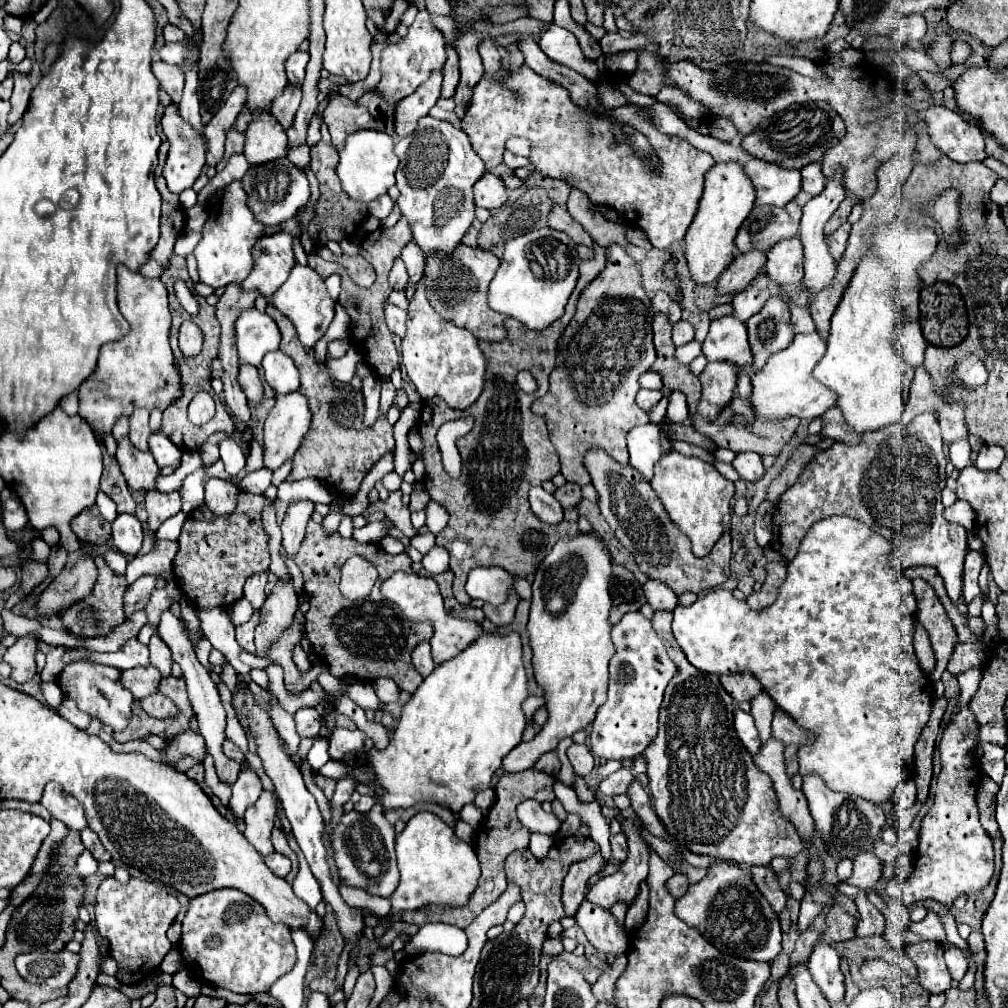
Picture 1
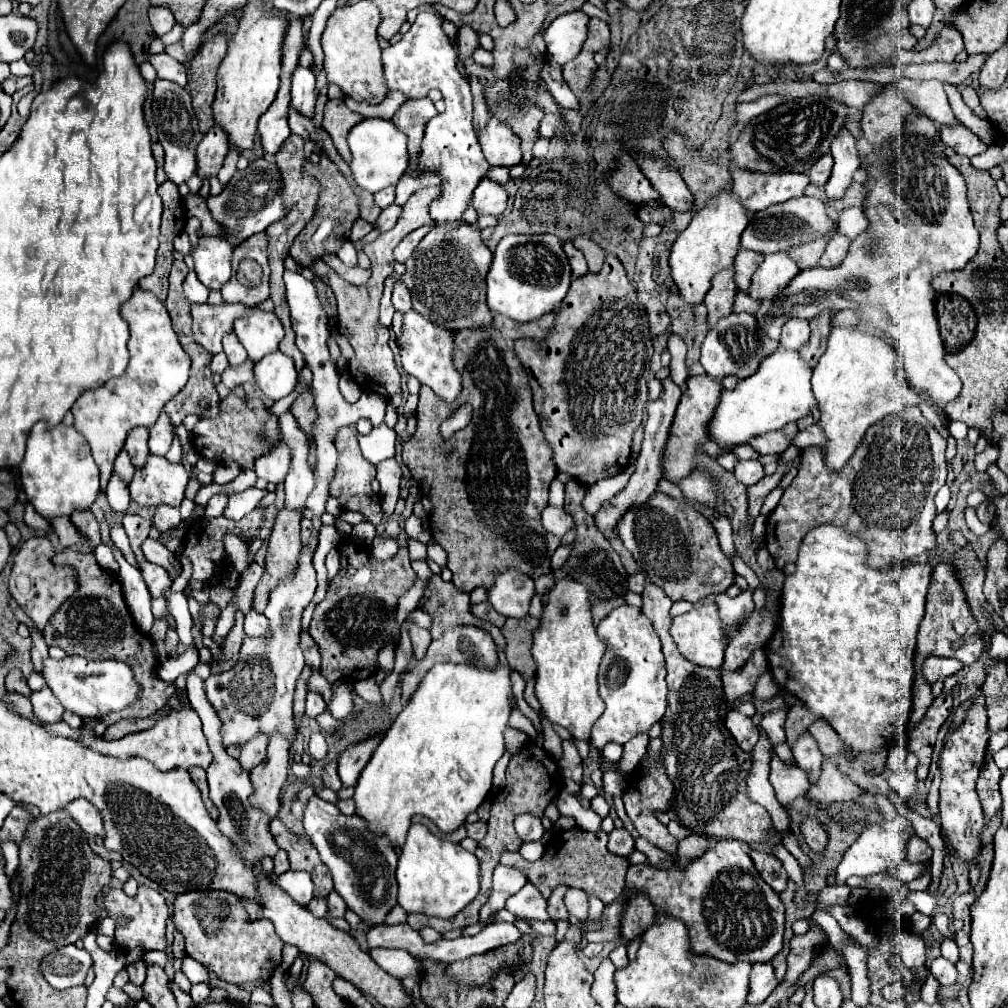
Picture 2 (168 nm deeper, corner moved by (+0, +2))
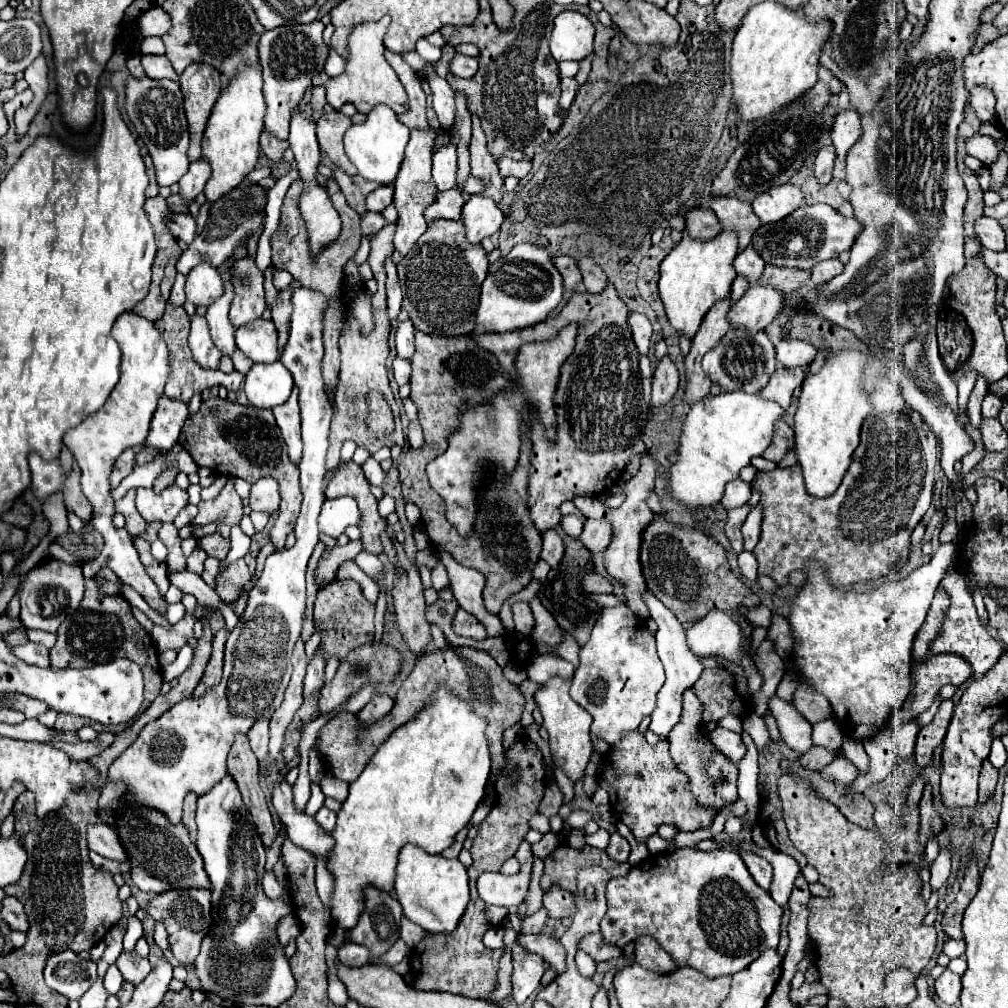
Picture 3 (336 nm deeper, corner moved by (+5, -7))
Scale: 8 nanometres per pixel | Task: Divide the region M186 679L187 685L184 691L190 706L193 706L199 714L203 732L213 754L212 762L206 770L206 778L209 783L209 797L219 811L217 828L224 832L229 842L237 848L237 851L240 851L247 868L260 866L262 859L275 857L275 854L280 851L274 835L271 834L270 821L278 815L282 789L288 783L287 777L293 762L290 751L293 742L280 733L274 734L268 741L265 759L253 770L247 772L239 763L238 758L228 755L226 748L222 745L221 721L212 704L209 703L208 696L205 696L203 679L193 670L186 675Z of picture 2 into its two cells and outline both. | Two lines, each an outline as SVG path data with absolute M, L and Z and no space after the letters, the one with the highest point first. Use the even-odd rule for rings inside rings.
M192 670L186 675L186 695L190 706L195 708L197 714L202 721L202 729L205 737L208 739L209 748L211 748L213 759L207 768L207 782L209 783L209 797L215 807L219 811L219 818L216 821L219 831L224 832L228 837L229 842L240 851L241 858L245 860L247 868L260 866L261 860L265 857L275 857L275 854L280 851L274 835L271 834L270 821L266 814L250 802L250 796L254 793L253 784L250 781L250 772L243 769L238 758L228 755L226 748L222 745L220 734L221 721L217 716L217 712L208 701L208 696L205 696L203 679Z
M276 733L268 741L265 759L250 771L254 793L250 802L268 818L275 818L280 810L282 789L288 783L293 742Z

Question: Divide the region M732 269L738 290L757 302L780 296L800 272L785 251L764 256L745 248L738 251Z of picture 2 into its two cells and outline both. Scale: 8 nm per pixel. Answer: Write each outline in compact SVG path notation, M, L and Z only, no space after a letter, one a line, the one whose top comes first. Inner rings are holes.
M741 248L734 260L734 281L738 290L746 292L751 286L751 279L755 270L759 268L764 255L751 251L750 249Z
M787 252L770 253L764 256L761 265L753 273L747 295L757 302L776 298L799 272L800 269Z

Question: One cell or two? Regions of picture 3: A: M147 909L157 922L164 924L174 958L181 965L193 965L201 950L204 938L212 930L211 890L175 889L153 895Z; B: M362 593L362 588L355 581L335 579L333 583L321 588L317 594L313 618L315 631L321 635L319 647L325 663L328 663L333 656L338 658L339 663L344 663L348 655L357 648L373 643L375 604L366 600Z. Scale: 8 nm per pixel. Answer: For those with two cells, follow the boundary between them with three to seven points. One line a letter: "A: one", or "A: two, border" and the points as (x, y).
A: one
B: one

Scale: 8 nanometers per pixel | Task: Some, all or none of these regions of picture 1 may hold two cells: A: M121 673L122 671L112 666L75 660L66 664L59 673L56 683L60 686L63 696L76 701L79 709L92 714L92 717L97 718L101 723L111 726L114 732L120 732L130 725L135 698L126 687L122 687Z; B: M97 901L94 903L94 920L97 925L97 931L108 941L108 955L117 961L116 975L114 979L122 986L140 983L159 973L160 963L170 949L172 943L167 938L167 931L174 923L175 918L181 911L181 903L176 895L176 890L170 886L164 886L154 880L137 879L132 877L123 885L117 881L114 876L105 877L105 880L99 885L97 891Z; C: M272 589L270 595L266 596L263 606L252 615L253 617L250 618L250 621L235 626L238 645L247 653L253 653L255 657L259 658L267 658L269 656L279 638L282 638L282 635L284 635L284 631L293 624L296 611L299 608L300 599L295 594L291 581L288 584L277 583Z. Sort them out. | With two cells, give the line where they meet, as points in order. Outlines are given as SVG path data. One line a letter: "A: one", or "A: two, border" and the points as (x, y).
A: one
B: one
C: two, border (259, 612), (259, 623), (254, 629), (253, 636), (254, 653)

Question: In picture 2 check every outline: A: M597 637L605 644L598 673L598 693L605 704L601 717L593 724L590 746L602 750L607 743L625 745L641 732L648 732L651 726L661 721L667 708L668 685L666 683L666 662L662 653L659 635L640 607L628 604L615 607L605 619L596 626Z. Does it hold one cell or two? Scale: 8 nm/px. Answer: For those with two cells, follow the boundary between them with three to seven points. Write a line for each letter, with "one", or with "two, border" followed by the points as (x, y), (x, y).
A: one

